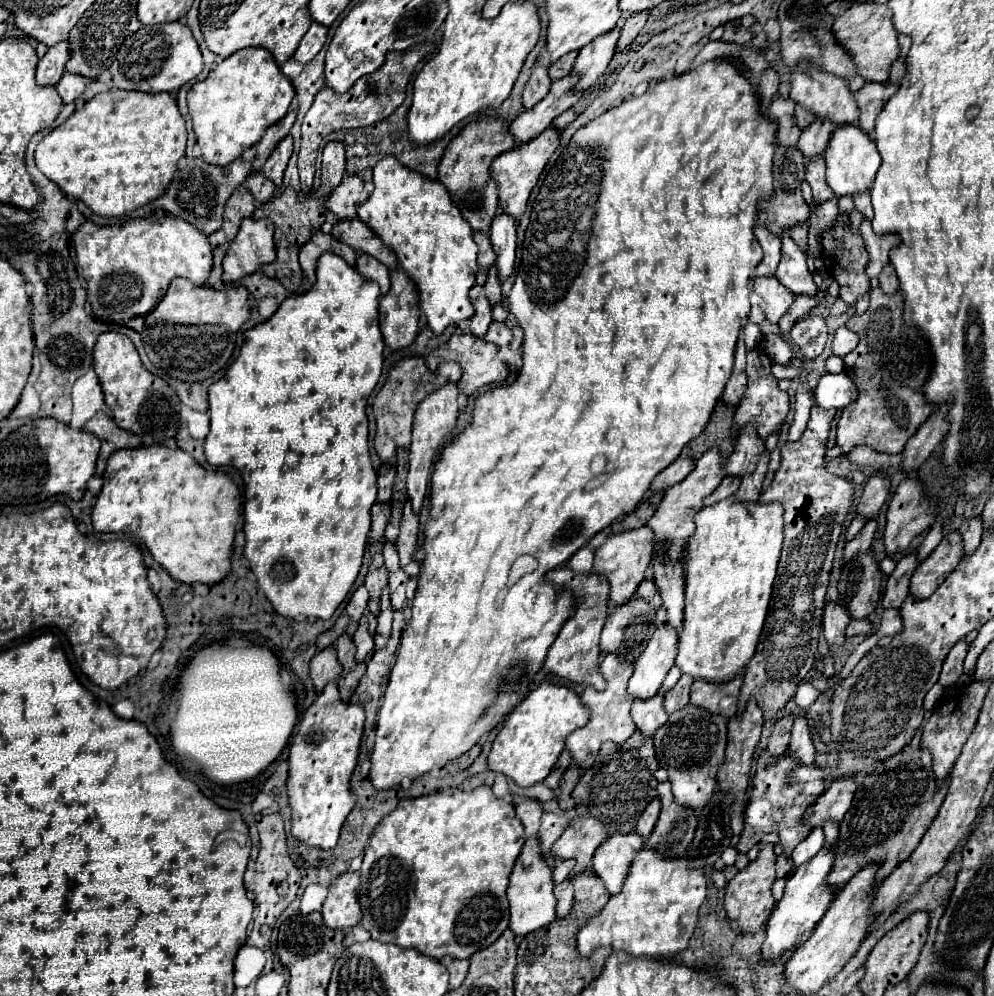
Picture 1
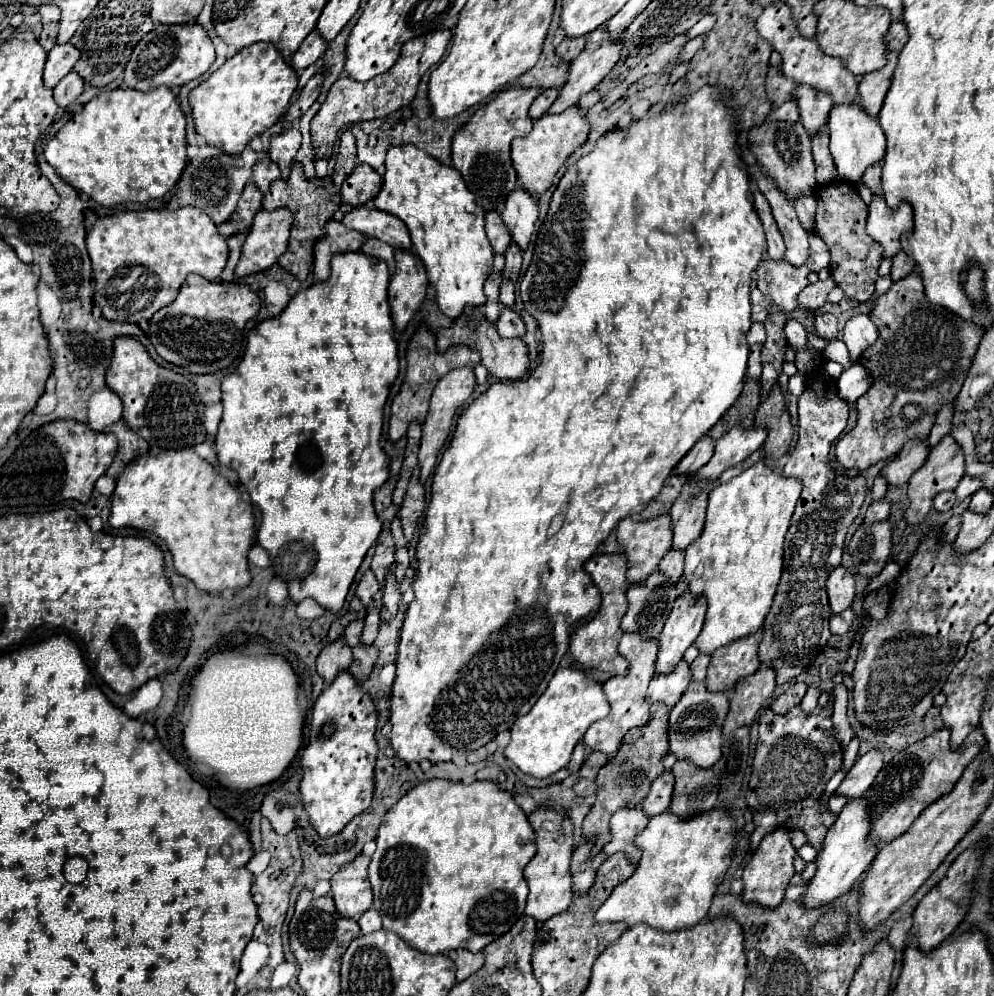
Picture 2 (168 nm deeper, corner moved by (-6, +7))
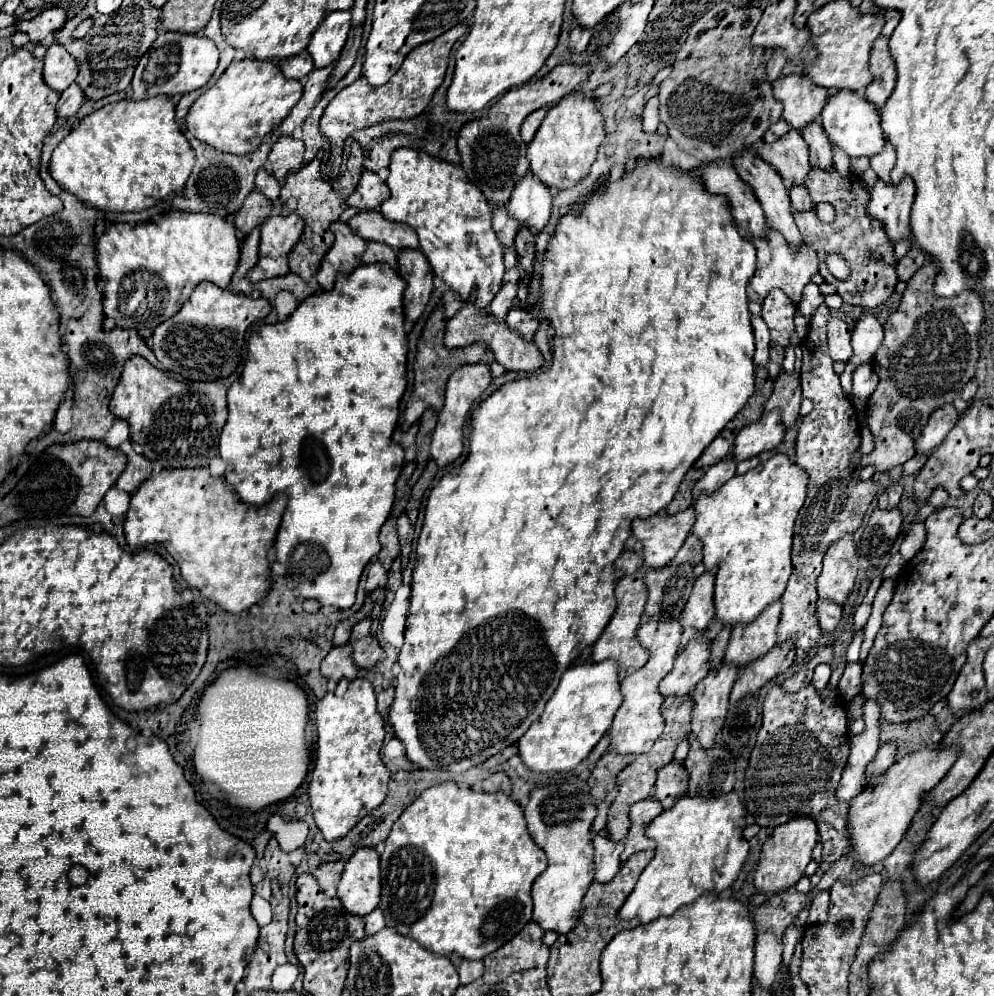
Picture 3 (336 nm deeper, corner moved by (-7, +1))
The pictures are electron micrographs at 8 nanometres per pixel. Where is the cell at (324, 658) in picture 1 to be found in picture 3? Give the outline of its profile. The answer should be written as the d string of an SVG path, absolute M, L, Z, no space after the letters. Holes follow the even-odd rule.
M342 645L342 647L332 647L332 651L324 657L322 665L320 665L320 673L326 679L332 681L340 681L344 679L356 679L358 677L358 667L352 661L352 647L350 645Z

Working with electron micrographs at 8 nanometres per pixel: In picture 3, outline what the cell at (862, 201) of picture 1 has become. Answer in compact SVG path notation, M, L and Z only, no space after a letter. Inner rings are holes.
M890 143L884 145L884 151L880 151L880 155L874 155L870 159L870 167L874 169L874 173L878 175L880 181L890 183L890 171L894 167L894 147Z

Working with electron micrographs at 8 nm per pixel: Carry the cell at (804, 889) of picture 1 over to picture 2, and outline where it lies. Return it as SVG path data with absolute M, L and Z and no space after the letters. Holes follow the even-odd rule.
M863 797L849 799L843 811L837 815L837 821L827 831L823 849L815 859L817 873L807 883L807 889L803 893L803 903L807 907L827 907L839 895L847 893L855 885L855 881L861 879L861 875L867 871L875 855L879 853L879 845L867 845L869 831L871 831L871 813L867 813L867 801L863 801Z

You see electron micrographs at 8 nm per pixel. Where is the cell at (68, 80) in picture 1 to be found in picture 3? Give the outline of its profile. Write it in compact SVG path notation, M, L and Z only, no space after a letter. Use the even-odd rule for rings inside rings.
M72 83L62 95L60 95L60 101L56 105L56 111L58 111L58 117L60 119L68 119L72 117L80 105L84 103L84 93L80 91L80 87L76 83Z

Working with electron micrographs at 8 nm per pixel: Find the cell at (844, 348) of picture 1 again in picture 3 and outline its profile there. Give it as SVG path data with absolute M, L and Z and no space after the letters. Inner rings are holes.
M862 315L852 331L852 357L846 363L844 373L840 375L842 379L842 389L846 391L846 395L850 397L850 387L852 387L852 373L856 367L870 363L874 359L874 353L878 351L882 343L882 325L878 323L878 319L874 315Z

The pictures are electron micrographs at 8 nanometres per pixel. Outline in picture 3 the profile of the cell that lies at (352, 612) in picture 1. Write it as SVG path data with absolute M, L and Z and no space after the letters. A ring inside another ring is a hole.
M378 561L370 563L368 577L366 577L366 593L372 593L374 589L384 589L386 587L386 581L388 581L386 569Z

